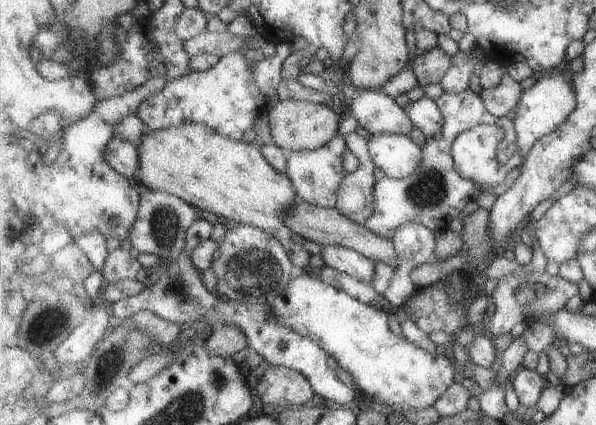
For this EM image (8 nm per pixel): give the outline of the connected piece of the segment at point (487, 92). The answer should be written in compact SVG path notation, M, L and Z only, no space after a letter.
M508 72L502 76L495 88L482 89L485 106L491 114L507 117L518 106L523 88Z

